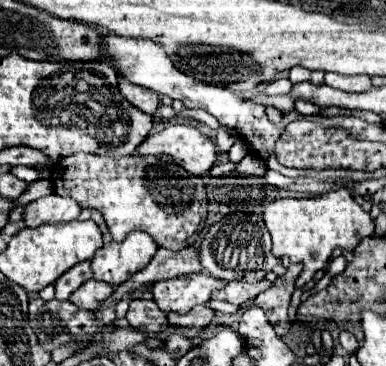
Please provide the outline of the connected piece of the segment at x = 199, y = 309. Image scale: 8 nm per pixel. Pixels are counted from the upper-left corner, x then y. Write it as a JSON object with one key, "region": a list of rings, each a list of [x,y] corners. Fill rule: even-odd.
{"region":[[[205,304],[191,308],[187,314],[179,314],[179,312],[169,312],[167,314],[169,324],[173,326],[183,326],[183,328],[199,328],[199,326],[209,326],[213,320],[213,310]]]}

